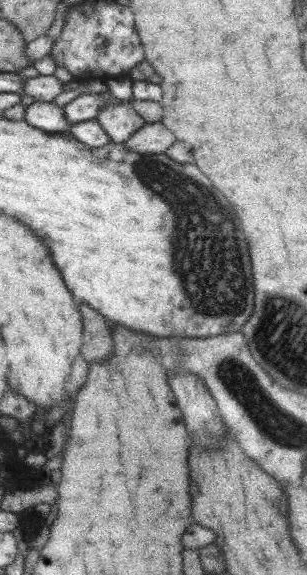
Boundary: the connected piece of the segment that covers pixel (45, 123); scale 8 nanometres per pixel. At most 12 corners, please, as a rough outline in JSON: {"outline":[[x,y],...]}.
{"outline":[[36,101],[24,121],[44,132],[70,127],[61,107]]}

